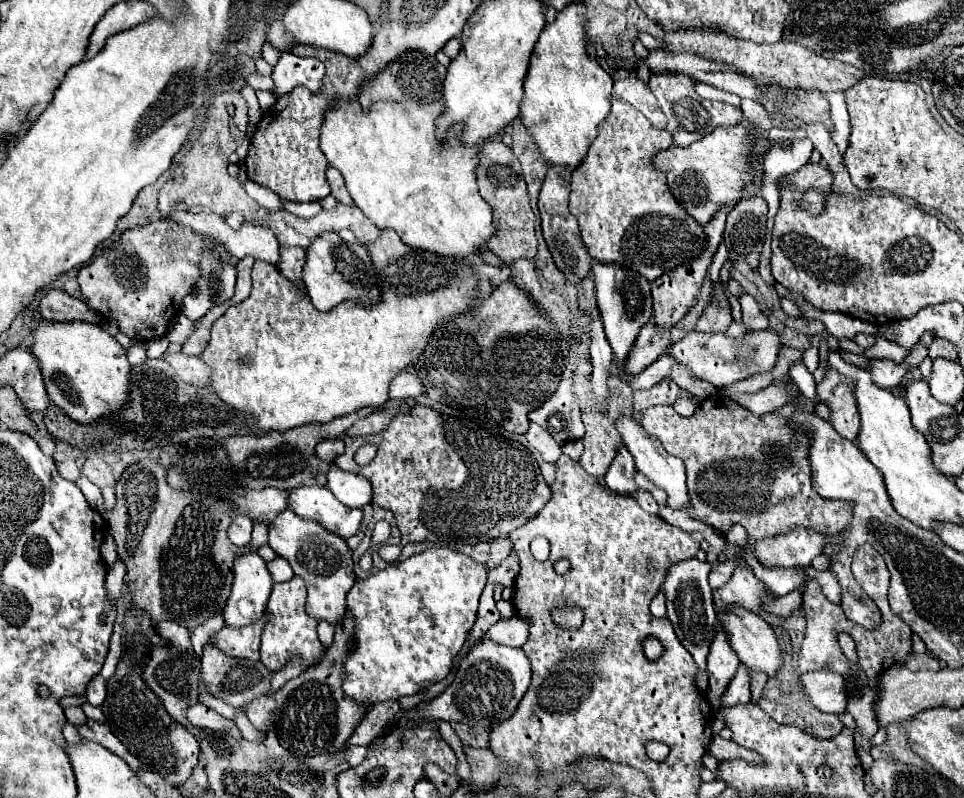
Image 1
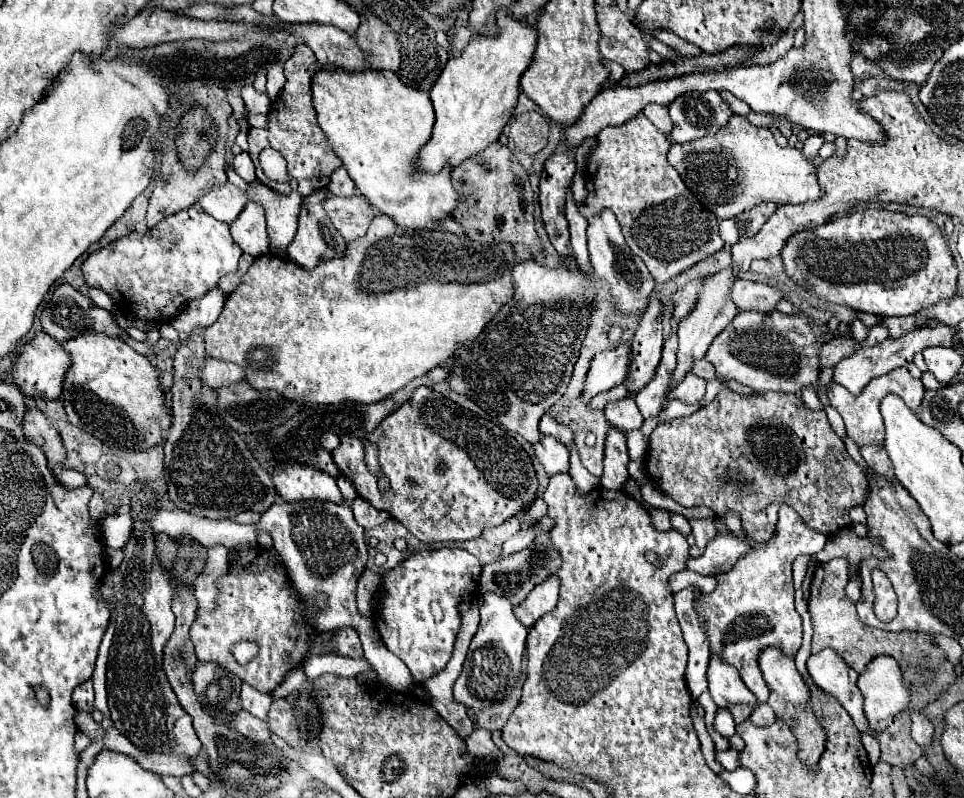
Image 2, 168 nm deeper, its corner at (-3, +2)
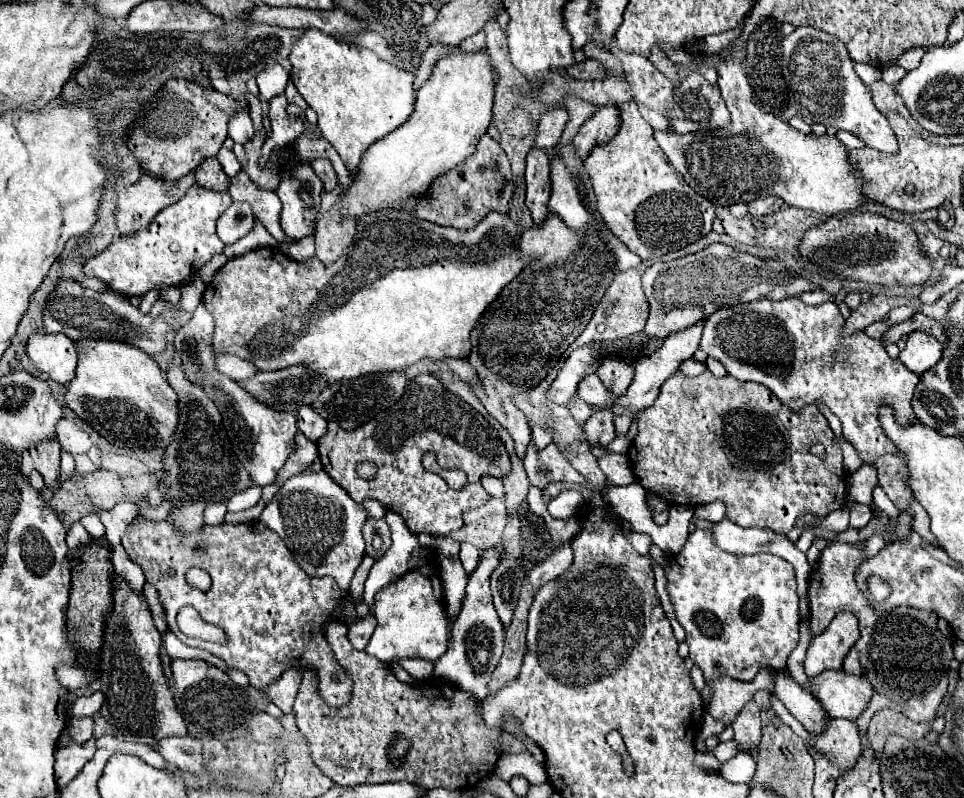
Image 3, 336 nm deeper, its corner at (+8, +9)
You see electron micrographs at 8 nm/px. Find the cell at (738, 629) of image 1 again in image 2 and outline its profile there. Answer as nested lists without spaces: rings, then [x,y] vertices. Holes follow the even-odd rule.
[[[765,647],[759,653],[757,663],[771,691],[779,693],[785,701],[793,705],[805,705],[809,701],[809,691],[799,671],[795,669],[793,657],[783,655],[783,651],[777,647]]]

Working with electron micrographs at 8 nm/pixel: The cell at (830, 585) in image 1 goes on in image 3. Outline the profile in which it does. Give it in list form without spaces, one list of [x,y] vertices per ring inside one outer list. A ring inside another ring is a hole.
[[[870,536],[868,540],[864,541],[862,550],[866,556],[876,556],[882,548],[884,548],[884,538],[882,536]]]

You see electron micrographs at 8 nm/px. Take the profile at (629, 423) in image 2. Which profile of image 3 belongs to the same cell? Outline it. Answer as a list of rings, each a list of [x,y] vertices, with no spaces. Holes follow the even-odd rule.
[[[588,374],[584,376],[584,380],[578,384],[578,392],[576,396],[580,396],[584,402],[588,402],[594,408],[612,408],[616,402],[610,398],[610,392],[604,388],[604,384],[600,382],[600,378],[596,374]]]

